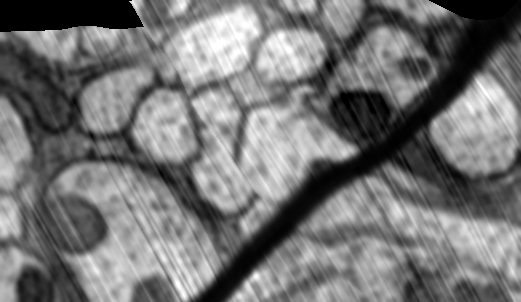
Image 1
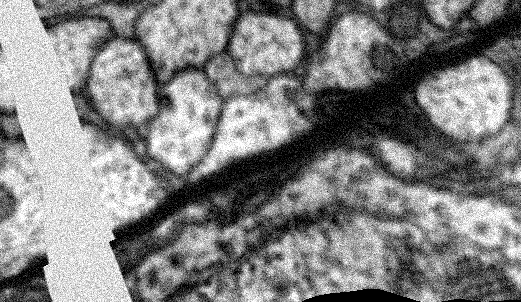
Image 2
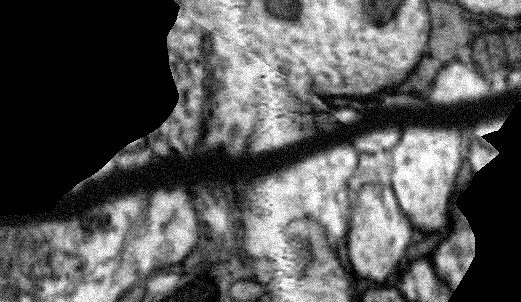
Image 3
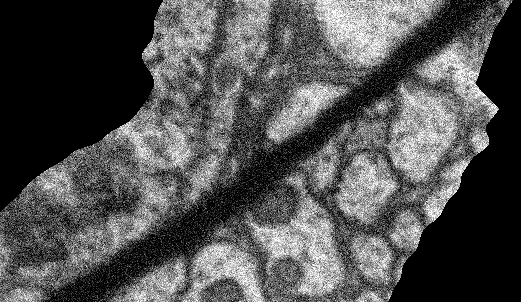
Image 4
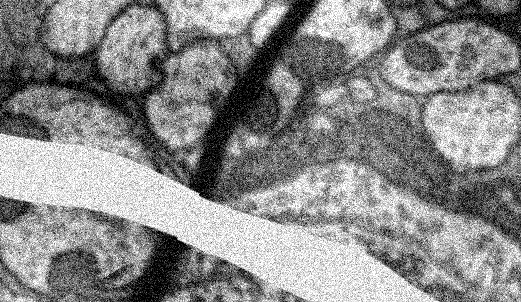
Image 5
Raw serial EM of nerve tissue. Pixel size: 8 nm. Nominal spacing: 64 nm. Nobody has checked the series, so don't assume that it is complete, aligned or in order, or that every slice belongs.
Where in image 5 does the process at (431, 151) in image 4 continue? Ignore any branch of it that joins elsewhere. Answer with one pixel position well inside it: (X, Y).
(206, 1)

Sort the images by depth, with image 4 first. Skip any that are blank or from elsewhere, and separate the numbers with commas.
4, 3, 2, 1, 5

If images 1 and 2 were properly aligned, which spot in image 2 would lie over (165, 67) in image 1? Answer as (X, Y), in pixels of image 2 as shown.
(120, 16)

